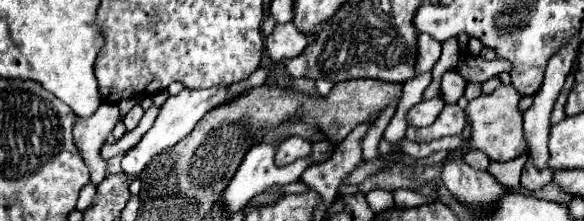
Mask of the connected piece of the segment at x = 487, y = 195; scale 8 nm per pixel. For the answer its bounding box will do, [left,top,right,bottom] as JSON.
[442,157,504,205]

